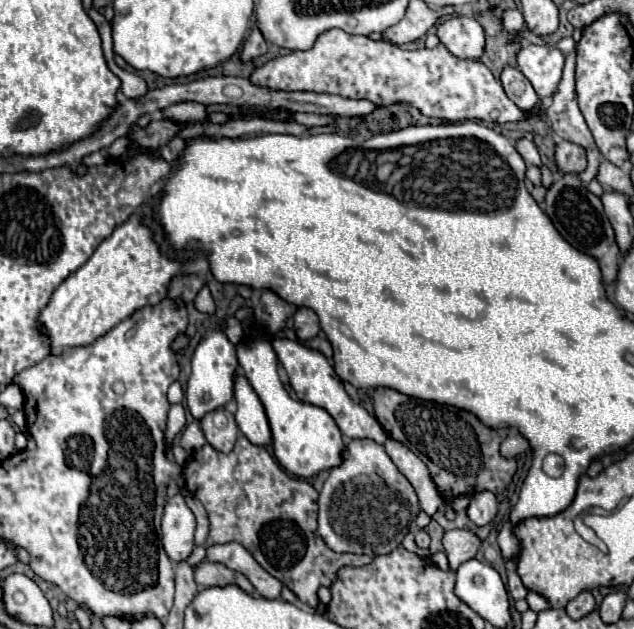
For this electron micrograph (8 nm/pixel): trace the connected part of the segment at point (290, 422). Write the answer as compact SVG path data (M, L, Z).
M257 338L255 342L241 342L237 346L237 358L239 358L239 366L243 368L243 374L249 378L253 390L257 392L257 396L261 398L261 404L265 408L269 426L271 426L271 438L273 438L273 452L275 458L279 460L279 464L299 476L299 478L309 478L325 468L333 468L337 466L337 462L341 462L341 446L343 446L343 438L341 432L335 424L335 420L329 416L327 410L313 406L313 404L305 404L301 400L295 400L289 396L289 392L285 390L285 386L281 384L279 378L279 360L277 354L271 346L271 342Z

